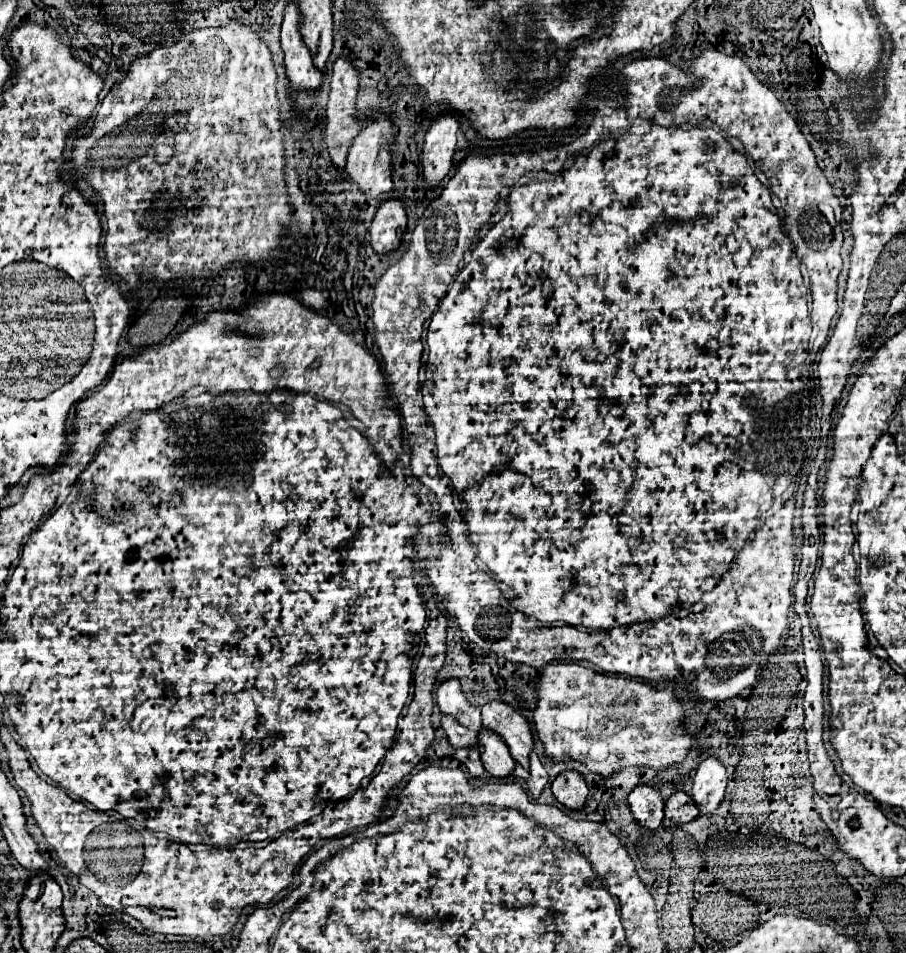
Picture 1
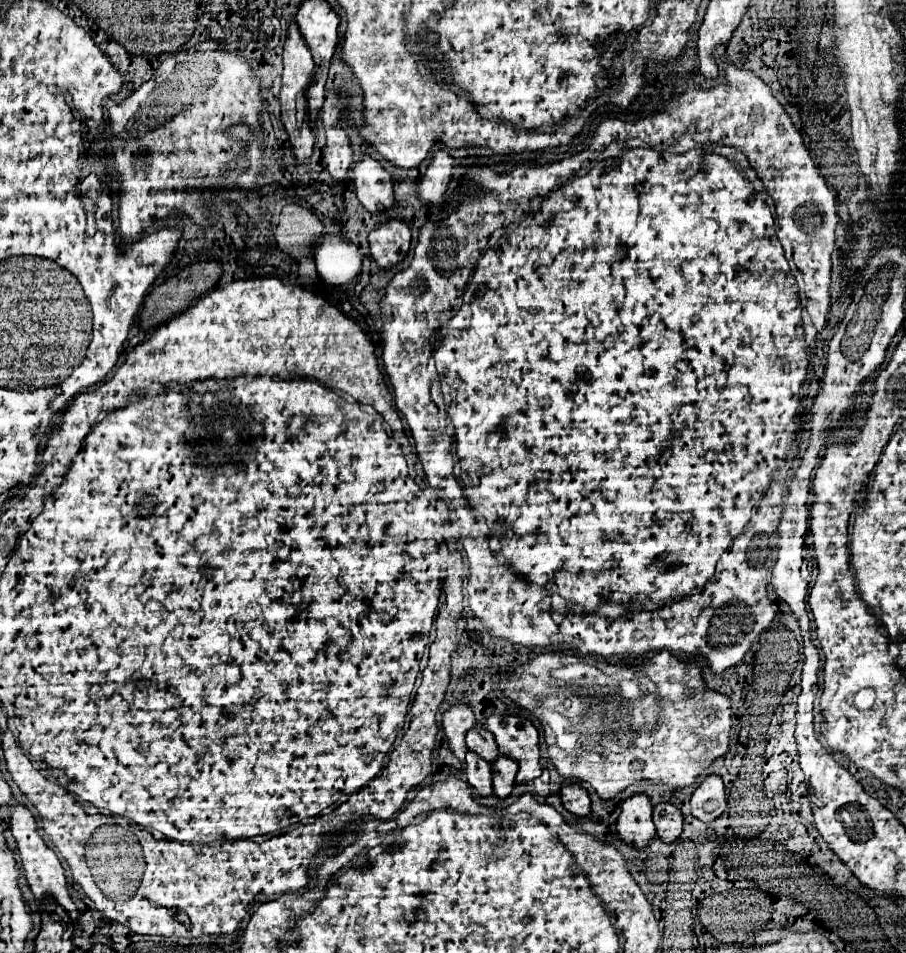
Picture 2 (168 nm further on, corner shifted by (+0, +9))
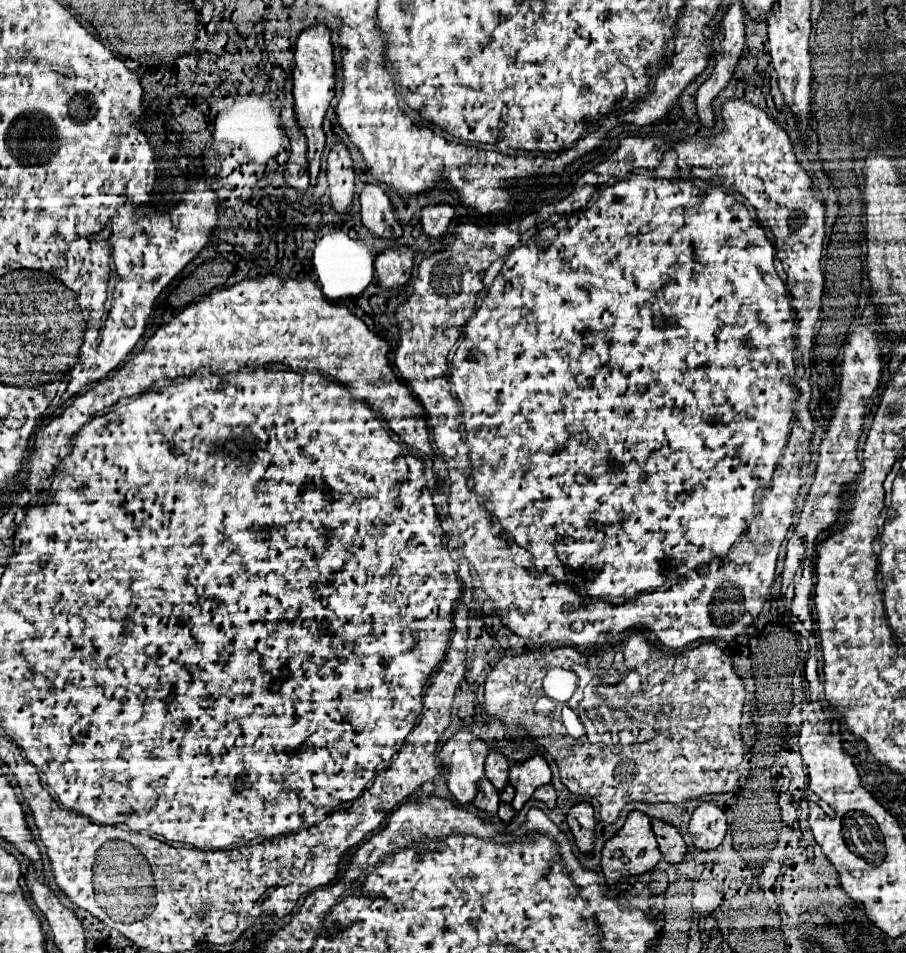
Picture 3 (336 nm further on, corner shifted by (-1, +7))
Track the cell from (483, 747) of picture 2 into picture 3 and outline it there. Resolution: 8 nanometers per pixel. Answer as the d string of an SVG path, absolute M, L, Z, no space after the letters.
M490 749L488 757L486 757L486 779L500 793L508 785L508 771L510 771L510 765L504 759L504 755L500 751L496 751L496 749Z

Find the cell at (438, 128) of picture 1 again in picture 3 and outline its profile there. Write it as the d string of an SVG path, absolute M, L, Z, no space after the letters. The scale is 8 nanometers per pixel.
M428 205L422 209L422 229L428 237L440 239L448 235L448 225L454 219L454 207L452 205Z

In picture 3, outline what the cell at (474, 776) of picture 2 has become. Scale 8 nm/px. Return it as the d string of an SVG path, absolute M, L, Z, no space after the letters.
M488 779L480 781L480 789L478 789L478 795L476 799L472 801L474 807L478 807L480 811L486 811L490 815L496 815L498 813L498 803L500 803L500 795L498 791L488 783Z

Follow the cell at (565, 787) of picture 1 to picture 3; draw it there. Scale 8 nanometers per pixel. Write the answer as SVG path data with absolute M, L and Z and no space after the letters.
M578 803L570 809L568 813L568 825L570 831L576 839L576 845L582 853L592 853L594 849L594 827L596 827L596 819L594 819L594 809L590 803Z

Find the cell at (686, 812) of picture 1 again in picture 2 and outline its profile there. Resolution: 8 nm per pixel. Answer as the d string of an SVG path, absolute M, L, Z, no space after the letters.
M657 803L653 809L653 821L657 827L657 835L671 843L683 831L683 811L675 803Z

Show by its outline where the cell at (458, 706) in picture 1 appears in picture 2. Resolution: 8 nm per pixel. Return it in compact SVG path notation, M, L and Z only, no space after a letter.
M455 703L443 713L443 731L449 739L449 747L459 761L465 763L465 733L475 725L473 709L467 703Z

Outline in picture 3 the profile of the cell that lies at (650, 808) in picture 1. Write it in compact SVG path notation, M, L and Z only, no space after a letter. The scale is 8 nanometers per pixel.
M632 811L628 813L628 819L624 823L624 827L618 831L616 837L612 837L610 841L606 841L604 849L602 849L602 873L606 877L606 885L610 889L614 889L620 879L632 877L632 875L642 875L646 871L650 871L652 867L656 867L656 863L660 861L660 849L654 837L654 831L650 827L650 819L640 813L640 811Z

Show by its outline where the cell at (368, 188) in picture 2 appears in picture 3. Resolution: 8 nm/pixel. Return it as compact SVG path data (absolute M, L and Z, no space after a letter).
M366 185L360 193L362 223L374 237L398 239L402 237L402 227L394 217L392 203L388 195L378 185Z

